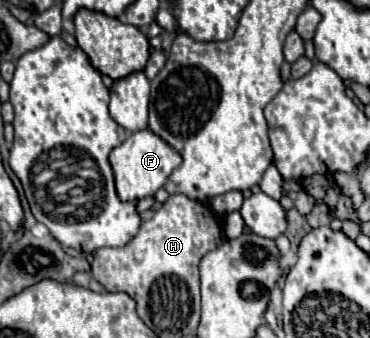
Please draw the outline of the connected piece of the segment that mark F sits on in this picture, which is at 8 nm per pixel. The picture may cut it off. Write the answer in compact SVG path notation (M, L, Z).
M141 129L139 133L131 133L119 147L115 147L109 155L109 161L115 171L117 195L123 201L129 201L155 195L165 185L171 171L181 165L181 155L177 153L177 149L167 145L159 135L151 133L151 129Z

